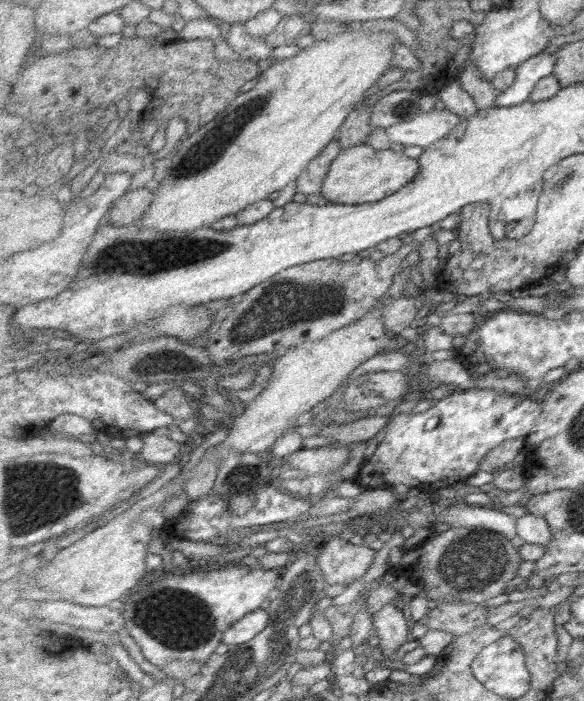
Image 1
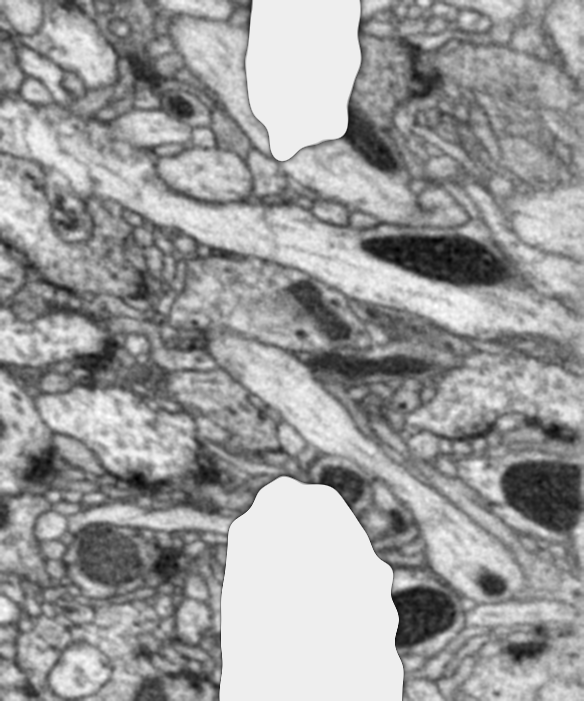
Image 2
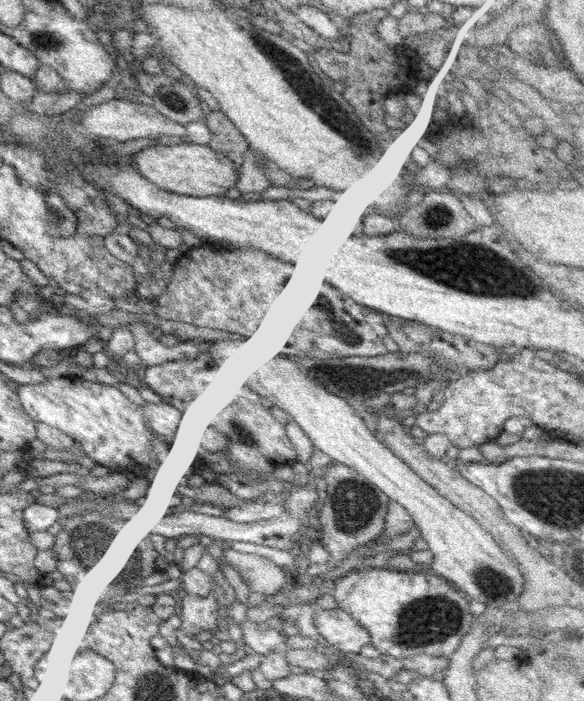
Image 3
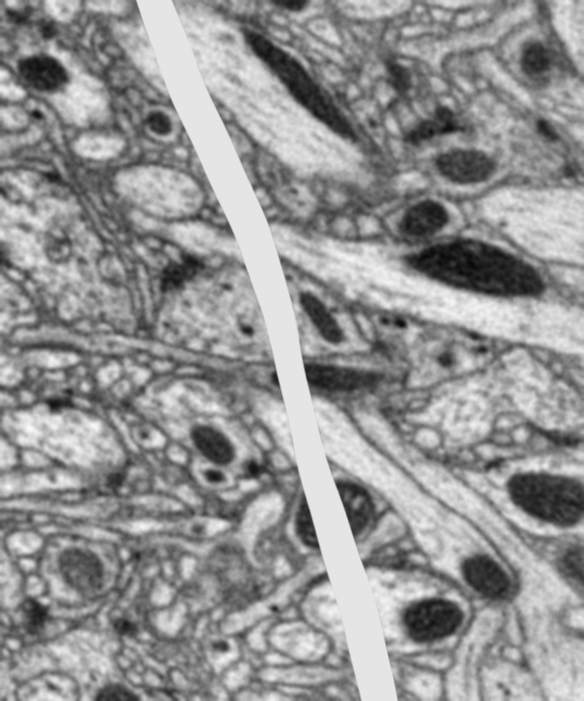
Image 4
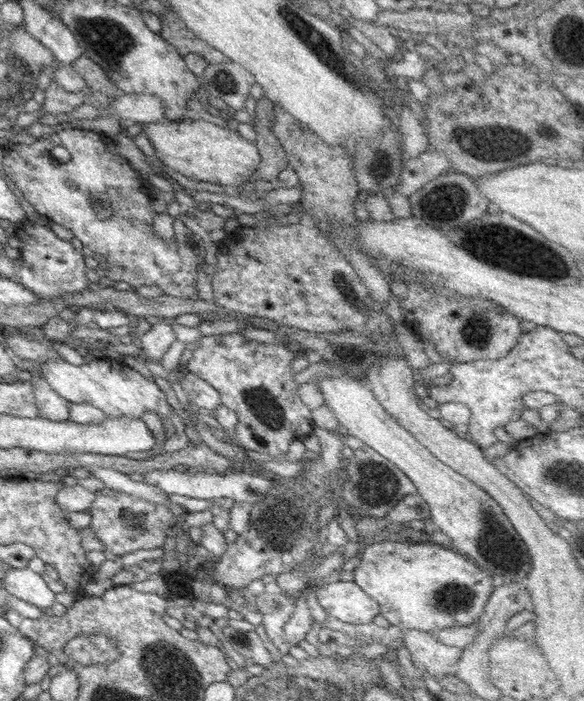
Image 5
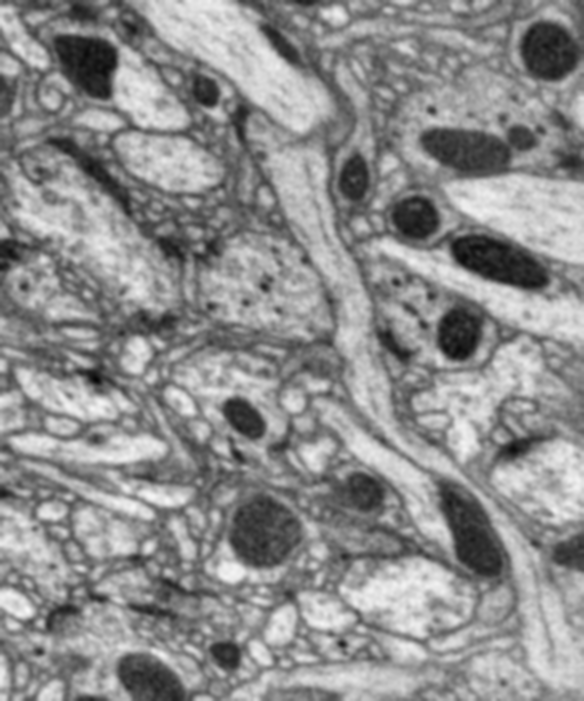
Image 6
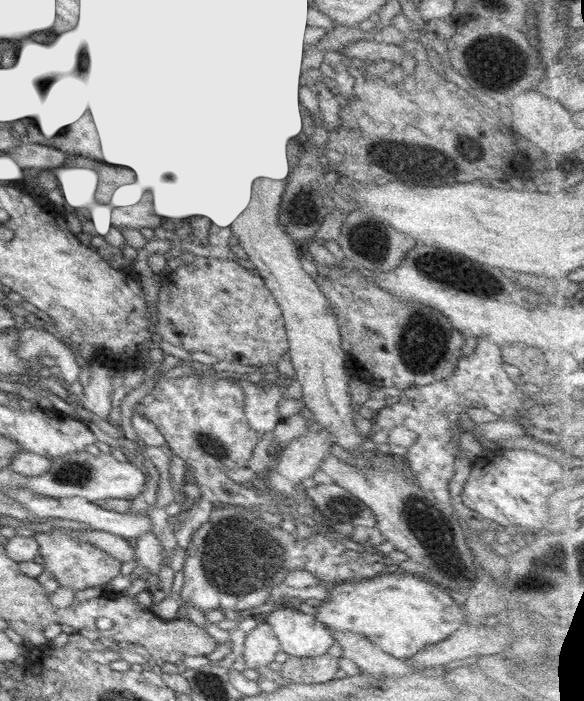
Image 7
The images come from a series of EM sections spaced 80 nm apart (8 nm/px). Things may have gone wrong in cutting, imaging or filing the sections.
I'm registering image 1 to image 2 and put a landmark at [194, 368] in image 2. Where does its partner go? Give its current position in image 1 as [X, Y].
[389, 368]

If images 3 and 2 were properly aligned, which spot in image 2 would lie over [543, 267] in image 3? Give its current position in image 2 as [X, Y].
[529, 259]

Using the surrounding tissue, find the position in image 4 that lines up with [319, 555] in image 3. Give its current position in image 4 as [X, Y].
[282, 566]

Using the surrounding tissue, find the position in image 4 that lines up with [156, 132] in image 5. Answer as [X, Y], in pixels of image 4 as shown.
[101, 170]

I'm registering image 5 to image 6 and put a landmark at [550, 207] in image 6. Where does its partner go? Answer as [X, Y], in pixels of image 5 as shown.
[571, 198]

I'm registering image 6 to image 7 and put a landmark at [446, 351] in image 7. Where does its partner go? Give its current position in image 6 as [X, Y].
[482, 336]

